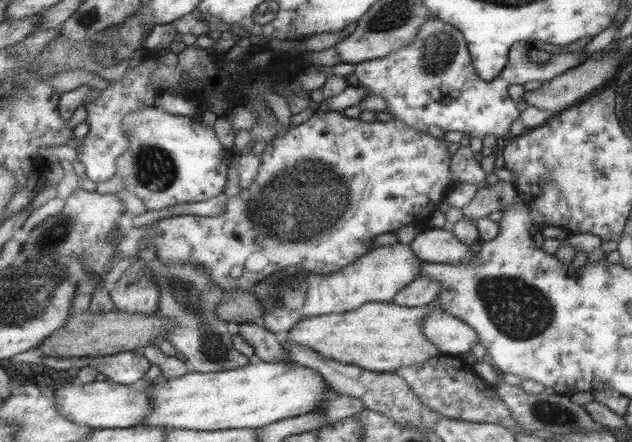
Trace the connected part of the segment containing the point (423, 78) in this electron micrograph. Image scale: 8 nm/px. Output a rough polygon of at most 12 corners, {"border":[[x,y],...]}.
{"border":[[433,17],[414,43],[357,64],[395,120],[466,138],[510,134],[510,85],[545,83],[587,60],[529,59],[492,81],[469,41]]}

